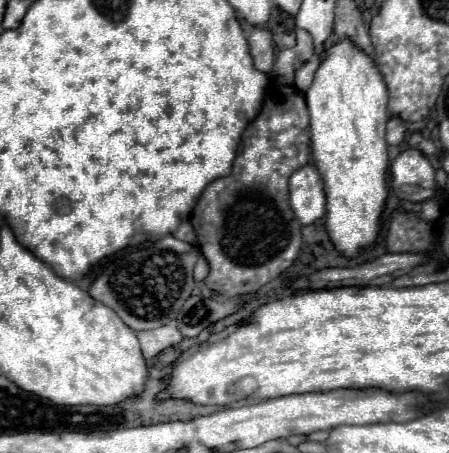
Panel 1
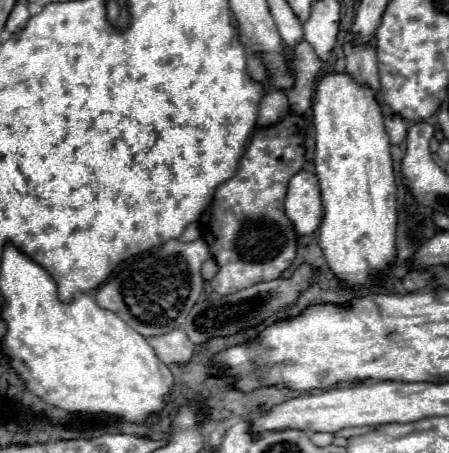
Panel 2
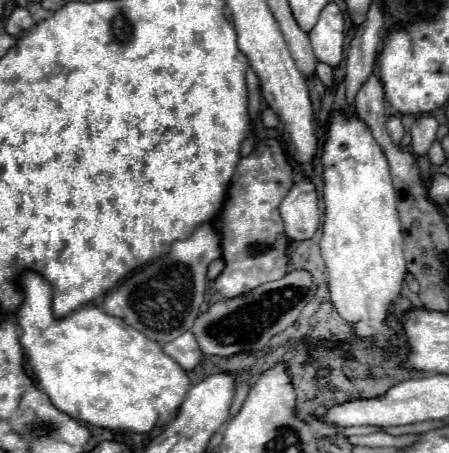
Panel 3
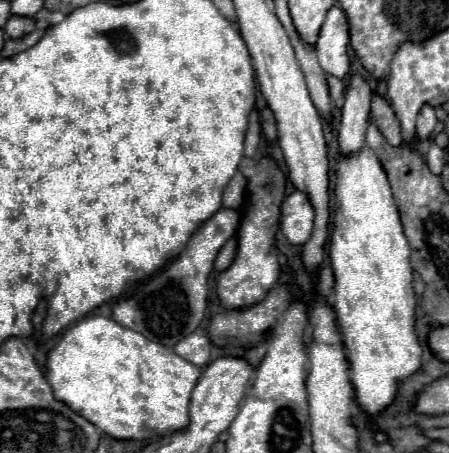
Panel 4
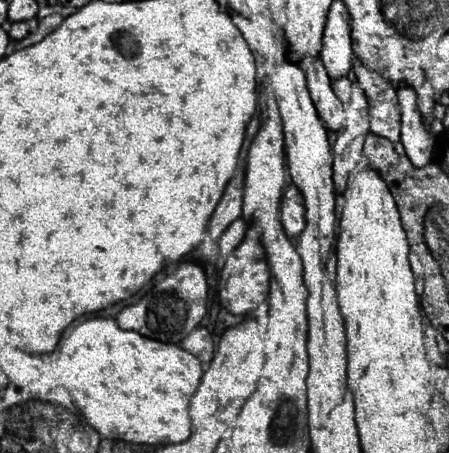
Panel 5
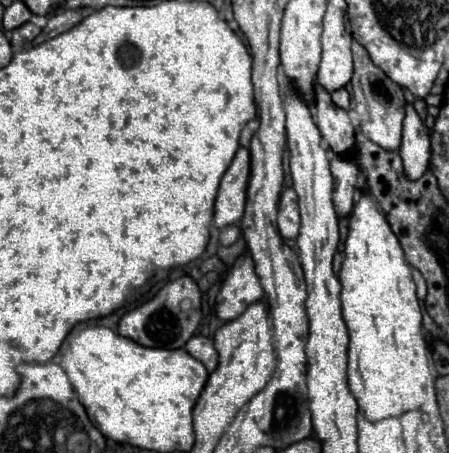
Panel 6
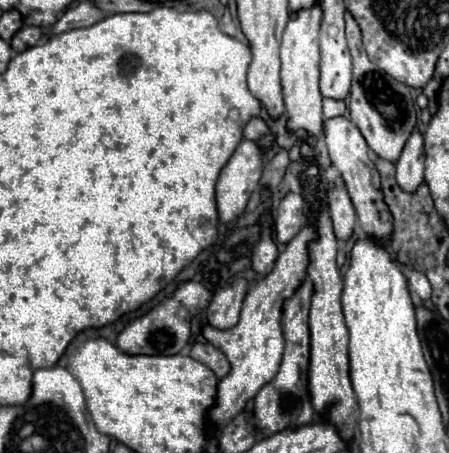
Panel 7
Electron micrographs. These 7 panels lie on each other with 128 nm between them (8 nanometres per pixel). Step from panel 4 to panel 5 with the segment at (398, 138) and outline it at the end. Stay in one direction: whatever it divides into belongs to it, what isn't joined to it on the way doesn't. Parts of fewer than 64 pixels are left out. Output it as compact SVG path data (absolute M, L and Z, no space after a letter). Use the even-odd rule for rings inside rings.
M354 58L354 74L368 98L370 132L392 142L400 138L400 106L396 88L376 70L370 70L360 58Z

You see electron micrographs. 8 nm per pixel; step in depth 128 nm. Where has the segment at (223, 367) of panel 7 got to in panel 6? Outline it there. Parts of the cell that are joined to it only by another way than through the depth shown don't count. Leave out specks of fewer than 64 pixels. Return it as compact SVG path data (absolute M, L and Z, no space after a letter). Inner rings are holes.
M192 336L186 346L184 346L186 352L190 352L196 360L200 360L208 372L214 372L216 366L218 366L218 352L216 348L212 346L212 340L210 338L204 338L204 336Z

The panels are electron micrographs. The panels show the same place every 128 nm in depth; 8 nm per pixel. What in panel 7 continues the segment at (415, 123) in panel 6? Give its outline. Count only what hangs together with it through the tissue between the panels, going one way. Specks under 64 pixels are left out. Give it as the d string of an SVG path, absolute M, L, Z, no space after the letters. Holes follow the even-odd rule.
M418 128L412 130L400 160L396 162L396 180L406 192L414 192L424 180L424 140Z

